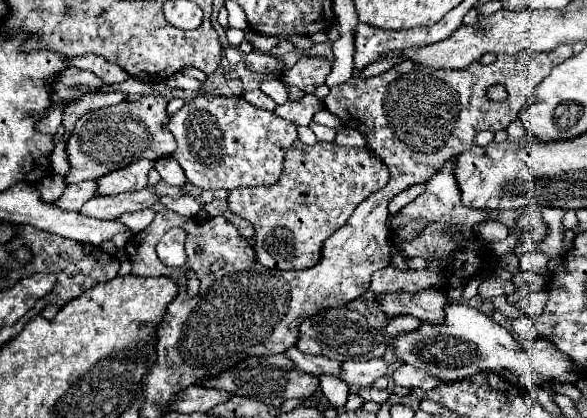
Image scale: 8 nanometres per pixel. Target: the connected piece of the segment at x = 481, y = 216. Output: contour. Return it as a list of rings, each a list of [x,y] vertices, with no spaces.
[[[450,159],[428,183],[426,183],[426,191],[416,197],[412,203],[408,203],[404,209],[400,209],[398,215],[390,215],[388,219],[388,229],[394,231],[396,227],[404,225],[406,221],[412,219],[430,219],[430,221],[442,221],[442,223],[468,223],[468,225],[476,225],[480,221],[486,219],[486,211],[482,209],[472,209],[472,207],[464,207],[462,205],[462,193],[456,185],[456,177],[454,177],[454,159]]]

